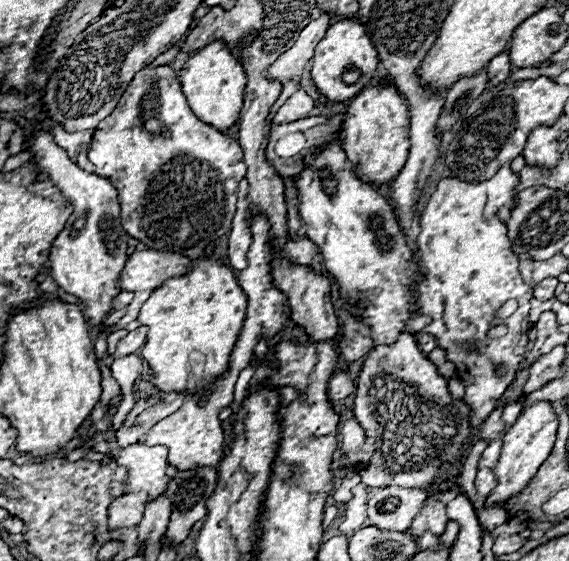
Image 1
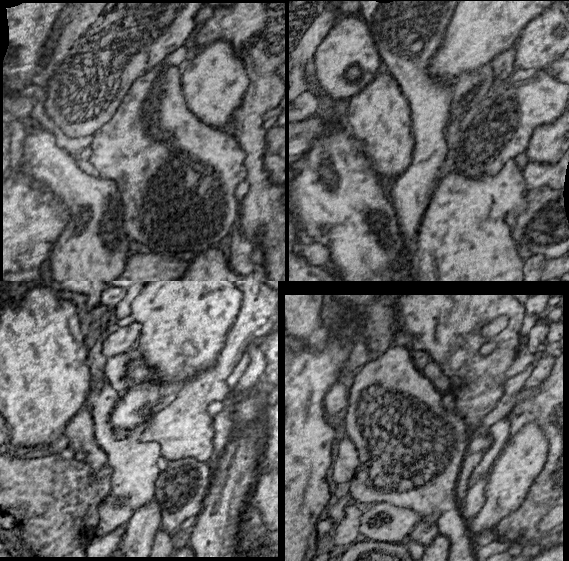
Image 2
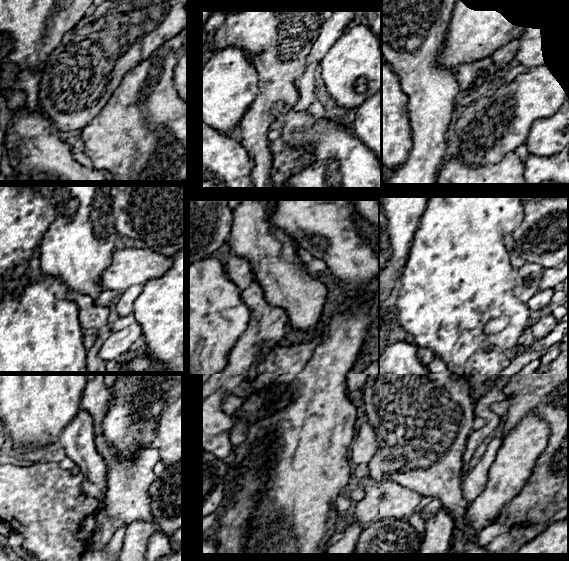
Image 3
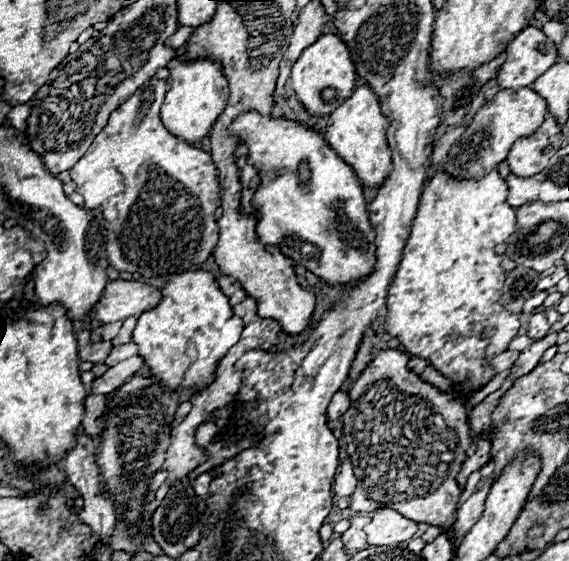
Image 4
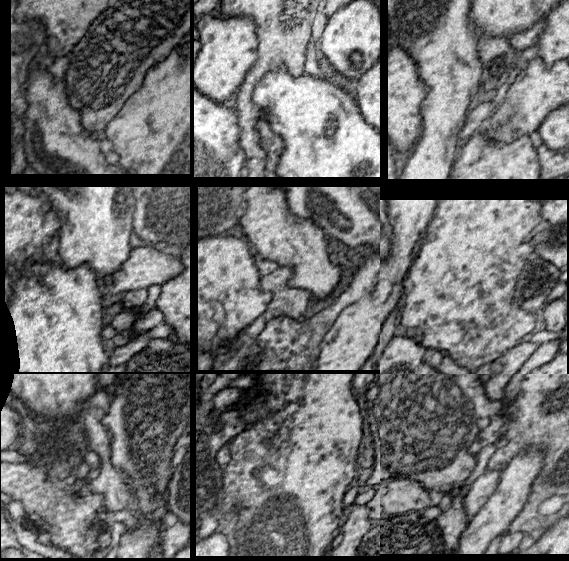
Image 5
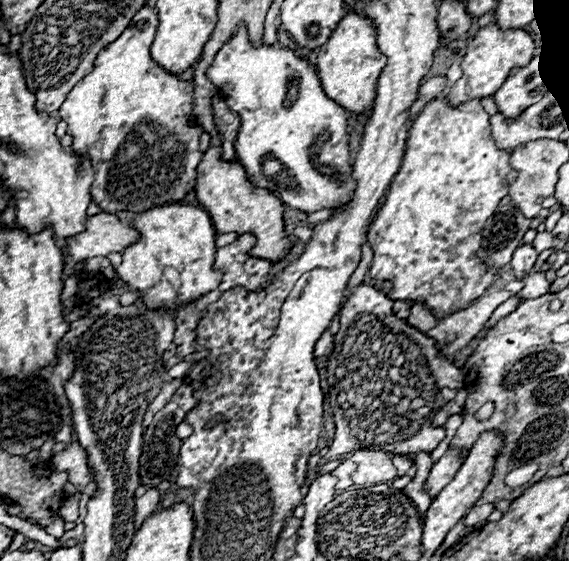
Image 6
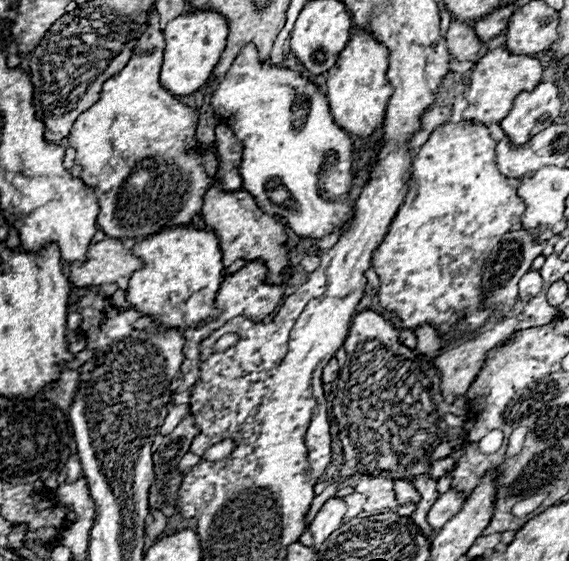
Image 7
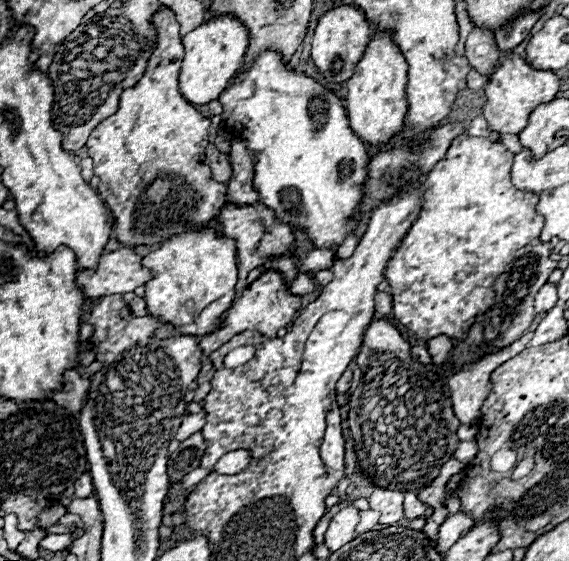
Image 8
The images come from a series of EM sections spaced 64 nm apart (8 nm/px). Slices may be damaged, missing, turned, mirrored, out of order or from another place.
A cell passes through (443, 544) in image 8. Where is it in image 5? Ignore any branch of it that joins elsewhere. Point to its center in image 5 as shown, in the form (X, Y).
(477, 496)

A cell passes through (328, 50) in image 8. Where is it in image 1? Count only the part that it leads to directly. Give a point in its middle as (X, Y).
(346, 44)

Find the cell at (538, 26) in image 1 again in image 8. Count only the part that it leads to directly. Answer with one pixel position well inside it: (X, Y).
(556, 47)

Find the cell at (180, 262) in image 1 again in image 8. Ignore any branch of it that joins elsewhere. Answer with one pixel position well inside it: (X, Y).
(120, 273)

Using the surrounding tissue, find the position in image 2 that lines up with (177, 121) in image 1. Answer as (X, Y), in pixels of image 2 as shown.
(179, 123)

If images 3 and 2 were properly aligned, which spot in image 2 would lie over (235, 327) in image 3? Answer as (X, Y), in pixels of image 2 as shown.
(230, 309)

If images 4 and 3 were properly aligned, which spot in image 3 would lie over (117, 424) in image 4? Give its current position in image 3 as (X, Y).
(115, 397)

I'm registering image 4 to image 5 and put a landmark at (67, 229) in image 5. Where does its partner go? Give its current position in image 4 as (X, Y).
(40, 263)

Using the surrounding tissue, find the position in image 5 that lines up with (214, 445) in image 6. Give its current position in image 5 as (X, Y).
(252, 475)

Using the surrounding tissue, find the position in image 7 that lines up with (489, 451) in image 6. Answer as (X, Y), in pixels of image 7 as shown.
(496, 479)

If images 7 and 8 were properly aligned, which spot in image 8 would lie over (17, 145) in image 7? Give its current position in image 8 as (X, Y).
(35, 153)

